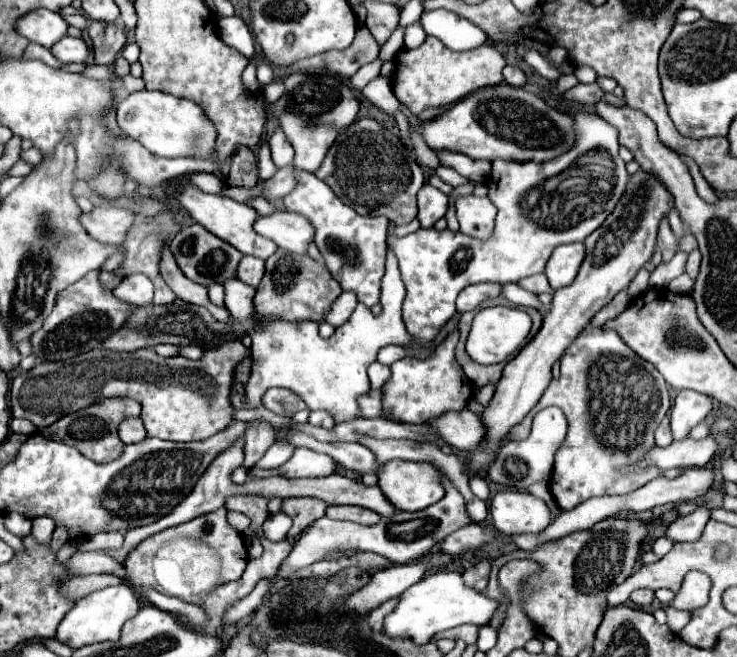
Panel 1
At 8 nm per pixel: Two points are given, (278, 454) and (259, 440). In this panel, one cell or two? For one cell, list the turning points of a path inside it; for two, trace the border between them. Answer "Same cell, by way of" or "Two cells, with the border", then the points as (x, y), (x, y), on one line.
Two cells, with the border (253, 468), (253, 466), (264, 456), (264, 453), (268, 451), (268, 447), (270, 447), (270, 445), (273, 445), (276, 442)

